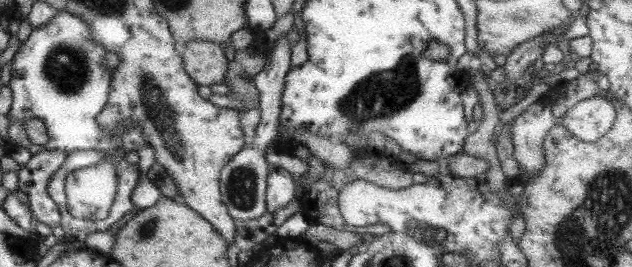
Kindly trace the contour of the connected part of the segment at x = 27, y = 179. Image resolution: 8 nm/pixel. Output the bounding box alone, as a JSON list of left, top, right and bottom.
[16,149,66,228]

